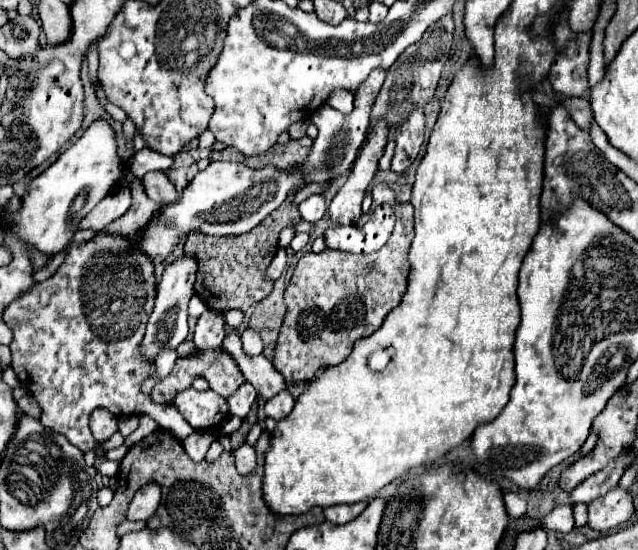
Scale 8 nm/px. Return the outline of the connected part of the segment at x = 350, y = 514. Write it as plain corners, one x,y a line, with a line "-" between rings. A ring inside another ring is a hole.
360,501
354,505
332,505
332,507
324,507
324,517
332,523
348,523
352,519
356,519
364,507
368,505
368,501

